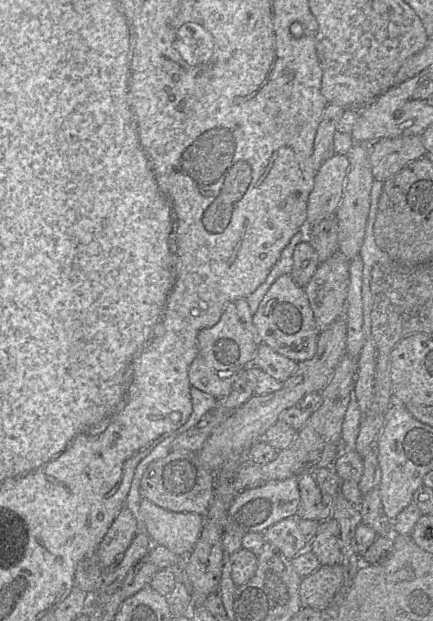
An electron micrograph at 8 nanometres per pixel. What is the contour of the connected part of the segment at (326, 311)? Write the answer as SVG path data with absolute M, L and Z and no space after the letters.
M339 251L320 263L304 287L314 320L320 331L344 317L350 283L350 261Z

